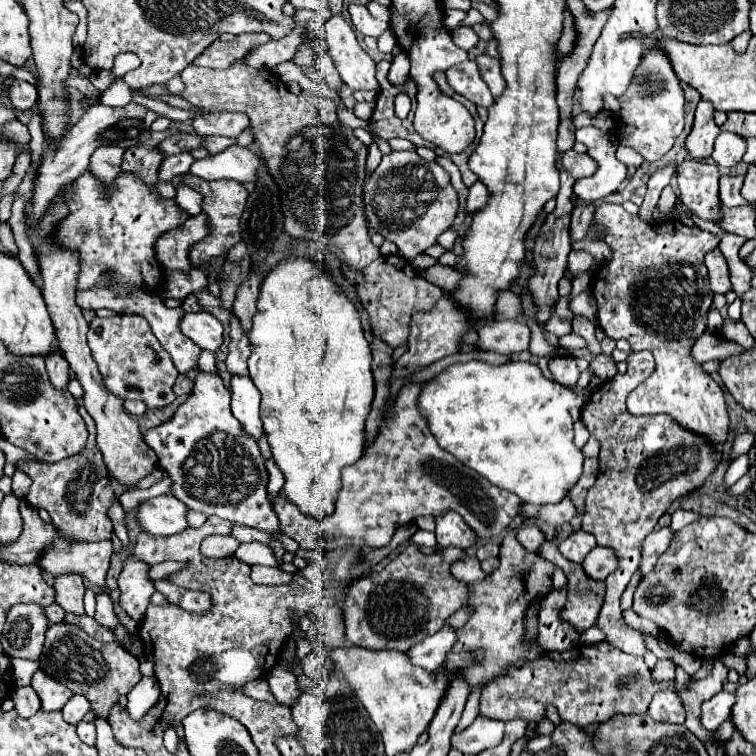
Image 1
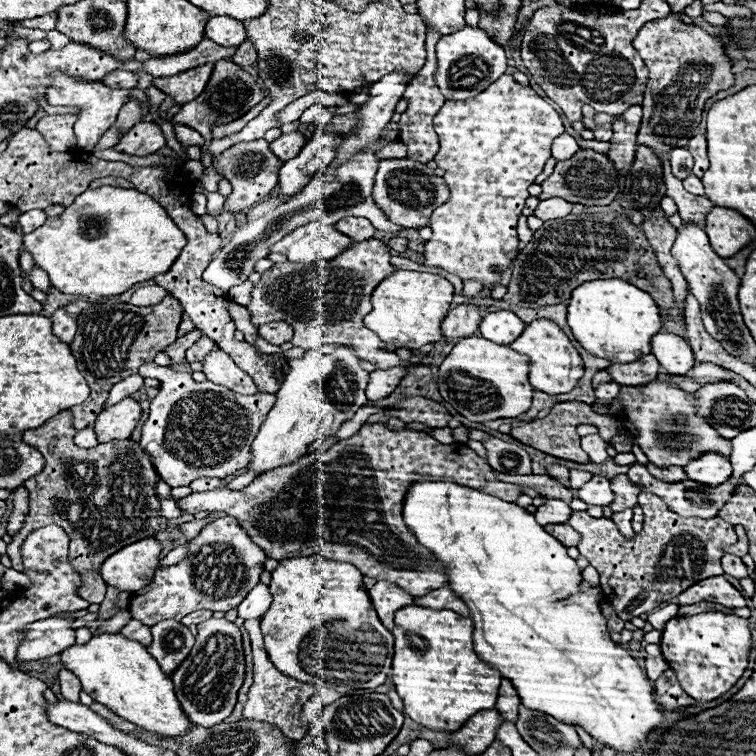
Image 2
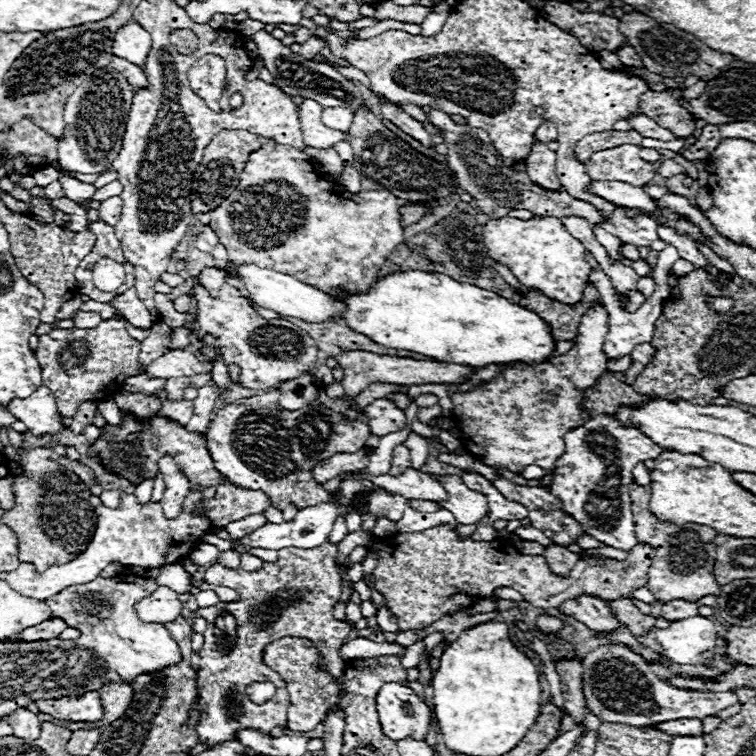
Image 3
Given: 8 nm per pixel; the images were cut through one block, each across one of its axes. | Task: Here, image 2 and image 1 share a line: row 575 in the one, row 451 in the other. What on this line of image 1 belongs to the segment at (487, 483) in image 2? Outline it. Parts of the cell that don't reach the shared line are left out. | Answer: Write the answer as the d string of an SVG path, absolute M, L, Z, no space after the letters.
M410 384L400 388L392 404L384 404L382 422L374 442L364 450L362 458L356 464L344 468L336 510L326 520L304 516L286 498L284 490L280 490L276 498L270 498L282 532L294 538L300 548L386 548L392 542L398 524L402 526L428 514L446 514L448 510L458 512L480 538L490 538L504 532L510 522L520 514L522 500L516 494L496 488L478 472L472 472L450 452L444 452L436 444L436 440L428 432L428 426L424 424L424 420L420 420L420 414L416 412L418 394L420 384Z

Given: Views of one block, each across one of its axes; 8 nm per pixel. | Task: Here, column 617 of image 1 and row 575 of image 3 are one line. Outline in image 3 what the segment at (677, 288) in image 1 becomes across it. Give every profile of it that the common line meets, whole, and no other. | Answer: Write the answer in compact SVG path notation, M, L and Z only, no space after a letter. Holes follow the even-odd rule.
M324 542L322 546L314 549L284 548L280 550L280 560L278 562L264 562L264 568L256 572L244 572L242 568L238 570L228 570L222 564L212 564L204 572L204 582L208 584L218 584L218 586L228 586L240 594L240 602L218 602L216 606L210 608L200 608L194 612L194 616L204 616L208 622L208 628L204 632L204 646L200 648L200 672L198 672L198 686L200 686L200 708L202 708L202 720L196 726L198 740L210 748L222 742L234 742L236 732L240 728L256 728L258 732L270 734L272 728L288 726L288 708L290 708L290 698L286 684L280 674L276 674L272 668L266 668L264 664L264 648L280 638L286 636L296 636L296 638L308 638L314 644L320 644L320 656L324 658L324 664L332 676L340 676L344 672L344 660L340 656L340 648L344 644L344 638L350 634L350 626L346 622L340 622L332 616L332 606L342 594L342 578L336 568L336 546L330 542ZM226 616L234 618L236 626L226 624ZM252 682L274 682L276 694L270 698L266 704L258 706L246 696L246 686Z

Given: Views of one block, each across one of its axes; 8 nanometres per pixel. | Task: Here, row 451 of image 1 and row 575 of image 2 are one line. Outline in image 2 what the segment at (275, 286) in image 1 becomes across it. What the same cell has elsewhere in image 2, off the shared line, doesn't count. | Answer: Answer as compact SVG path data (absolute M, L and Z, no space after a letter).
M320 554L284 558L272 572L272 594L266 584L256 584L240 602L238 616L260 618L268 610L262 616L264 646L284 676L300 682L316 678L342 694L378 688L390 676L394 640L376 616L362 578L356 566L326 560Z

